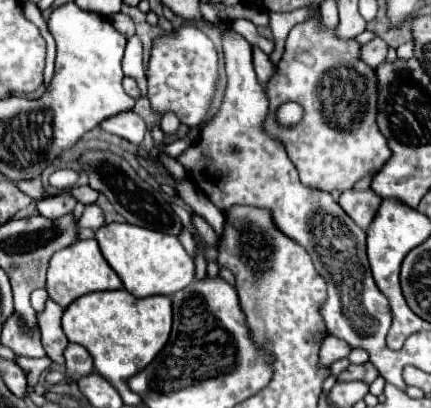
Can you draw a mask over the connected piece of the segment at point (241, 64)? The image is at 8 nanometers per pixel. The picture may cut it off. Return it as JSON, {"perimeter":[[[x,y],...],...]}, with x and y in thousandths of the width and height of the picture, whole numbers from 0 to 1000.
{"perimeter":[[[524,71],[515,81],[515,110],[529,184],[529,218],[515,262],[492,306],[478,311],[464,346],[432,365],[413,395],[427,404],[436,429],[469,424],[483,434],[483,449],[497,458],[469,468],[515,517],[543,498],[622,507],[631,517],[640,551],[724,625],[733,664],[761,694],[761,733],[742,762],[752,767],[761,816],[798,831],[817,850],[849,855],[882,919],[900,939],[942,958],[942,939],[933,929],[933,904],[942,895],[928,880],[928,860],[905,860],[891,836],[905,806],[905,752],[858,669],[849,635],[849,571],[821,551],[784,498],[775,498],[766,473],[705,458],[659,360],[603,321],[603,301],[622,272],[622,243],[594,199],[580,105],[557,81]]]}

